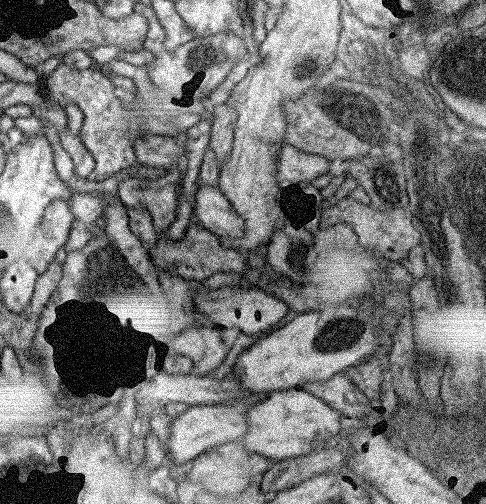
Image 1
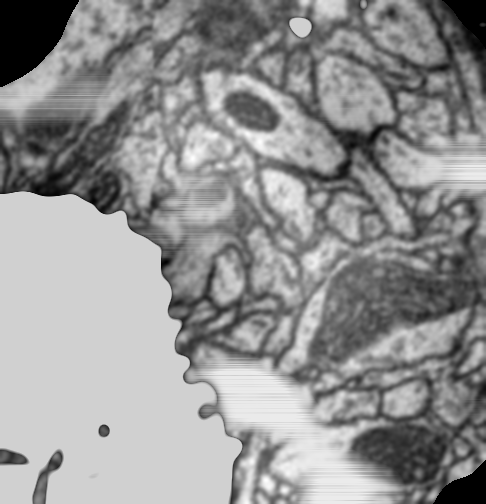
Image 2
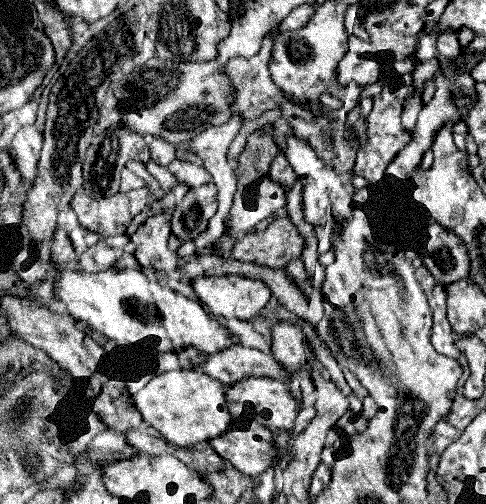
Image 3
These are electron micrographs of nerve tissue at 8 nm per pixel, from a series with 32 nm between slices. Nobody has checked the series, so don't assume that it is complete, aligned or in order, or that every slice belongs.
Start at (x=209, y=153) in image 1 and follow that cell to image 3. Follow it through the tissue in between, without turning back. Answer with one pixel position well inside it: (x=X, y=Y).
(x=281, y=171)

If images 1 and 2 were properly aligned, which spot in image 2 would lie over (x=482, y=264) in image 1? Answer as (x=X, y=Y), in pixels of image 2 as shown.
(x=110, y=67)

